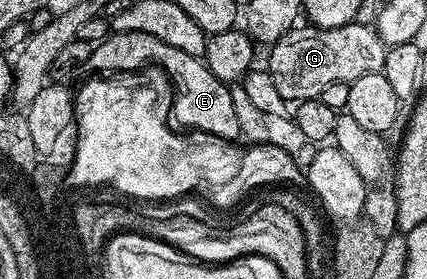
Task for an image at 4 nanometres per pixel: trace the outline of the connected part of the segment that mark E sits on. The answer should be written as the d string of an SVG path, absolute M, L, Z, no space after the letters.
M144 31L111 32L110 36L94 45L88 63L84 63L82 73L86 75L123 75L147 67L157 67L166 72L173 86L173 120L178 120L186 129L204 133L217 139L234 139L239 136L240 126L236 107L232 103L230 85L216 79L201 57L193 57L180 47L156 39L156 35Z

